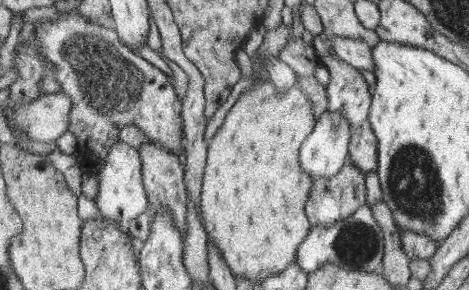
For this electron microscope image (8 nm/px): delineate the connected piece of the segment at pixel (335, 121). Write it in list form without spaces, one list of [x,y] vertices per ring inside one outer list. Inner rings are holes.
[[[324,111],[300,149],[300,167],[314,180],[338,173],[349,159],[350,123],[342,113]]]

